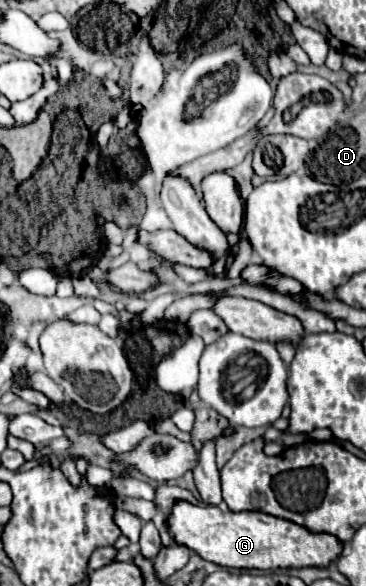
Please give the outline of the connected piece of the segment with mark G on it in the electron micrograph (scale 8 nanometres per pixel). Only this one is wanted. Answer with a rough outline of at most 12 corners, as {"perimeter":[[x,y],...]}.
{"perimeter":[[178,501],[170,531],[230,569],[328,567],[344,543],[260,511]]}

